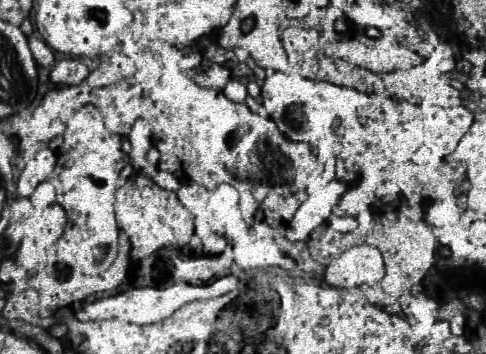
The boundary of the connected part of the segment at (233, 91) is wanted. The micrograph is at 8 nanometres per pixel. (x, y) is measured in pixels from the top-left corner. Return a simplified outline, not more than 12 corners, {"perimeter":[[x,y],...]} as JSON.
{"perimeter":[[230,80],[224,94],[242,102],[248,98],[246,84]]}

